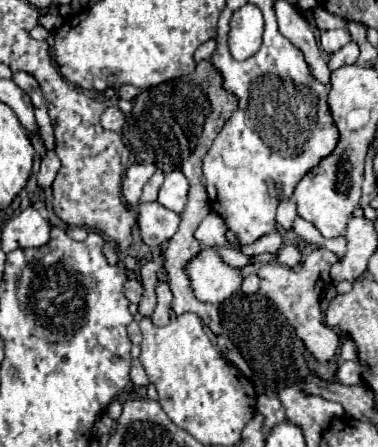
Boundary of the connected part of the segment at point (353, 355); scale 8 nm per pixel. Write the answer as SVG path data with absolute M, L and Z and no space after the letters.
M344 340L340 346L340 360L358 360L358 352L356 352L356 344L352 340Z

